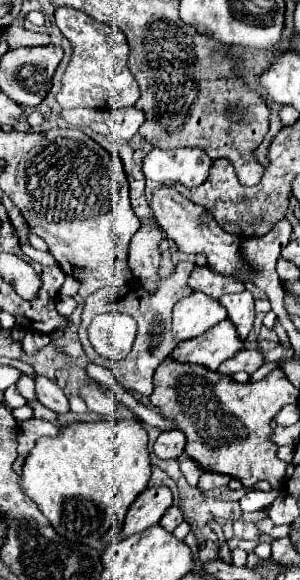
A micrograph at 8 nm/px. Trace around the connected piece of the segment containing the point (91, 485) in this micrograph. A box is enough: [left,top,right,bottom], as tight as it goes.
[21,419,151,547]

